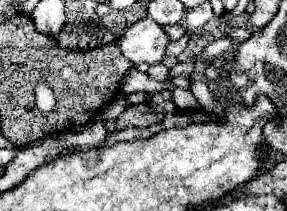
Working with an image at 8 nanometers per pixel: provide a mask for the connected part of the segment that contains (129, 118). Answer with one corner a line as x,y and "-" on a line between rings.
146,104
140,106
132,106
130,110
122,112
118,116
118,130
124,130
128,126
136,126
136,128
148,128
150,124
158,124
164,116
152,112

